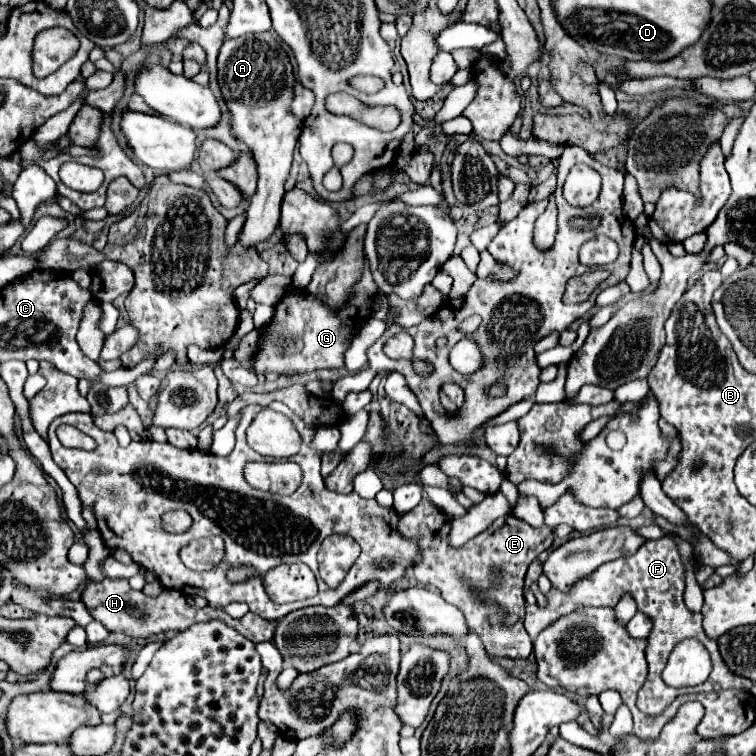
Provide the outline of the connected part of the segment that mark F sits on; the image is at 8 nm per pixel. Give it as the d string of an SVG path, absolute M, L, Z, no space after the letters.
M663 536L655 542L647 542L645 546L641 546L635 554L631 556L623 556L619 560L607 562L603 566L599 566L591 576L583 578L581 582L575 584L575 588L569 594L563 594L559 590L551 590L547 594L549 606L547 608L537 608L537 606L527 606L527 614L525 614L525 628L529 632L529 636L535 640L535 636L545 630L549 624L553 624L553 620L559 620L561 616L567 616L569 612L575 612L577 608L585 608L585 606L605 606L605 608L615 608L617 602L621 600L623 594L631 594L637 602L637 612L643 612L651 618L653 628L647 636L647 664L649 664L649 676L643 684L643 688L639 690L637 696L637 708L647 714L647 716L657 716L663 714L665 708L685 690L679 688L671 688L663 682L661 672L667 664L669 652L671 648L675 648L675 644L683 638L699 638L699 642L709 650L711 654L711 662L713 662L713 670L709 674L709 678L699 686L701 692L719 692L719 690L743 690L749 692L753 682L745 680L741 676L735 676L733 672L729 672L729 668L725 666L725 662L719 656L717 650L717 640L709 640L701 628L701 614L693 614L691 610L685 608L683 604L683 590L685 590L685 564L681 560L681 554L675 546L675 542L665 542L669 540L669 536Z

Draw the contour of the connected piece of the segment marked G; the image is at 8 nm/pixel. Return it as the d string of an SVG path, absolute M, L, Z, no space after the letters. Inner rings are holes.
M365 266L363 278L355 284L353 290L355 296L337 314L333 314L325 304L321 304L315 298L305 298L299 292L287 294L277 304L273 322L263 328L261 350L251 360L251 366L261 374L267 372L305 374L321 368L341 368L343 354L349 348L353 334L359 330L359 326L365 324L365 318L371 316L371 304L379 294L379 288L373 282L369 266ZM359 308L361 308L361 318L359 318Z

